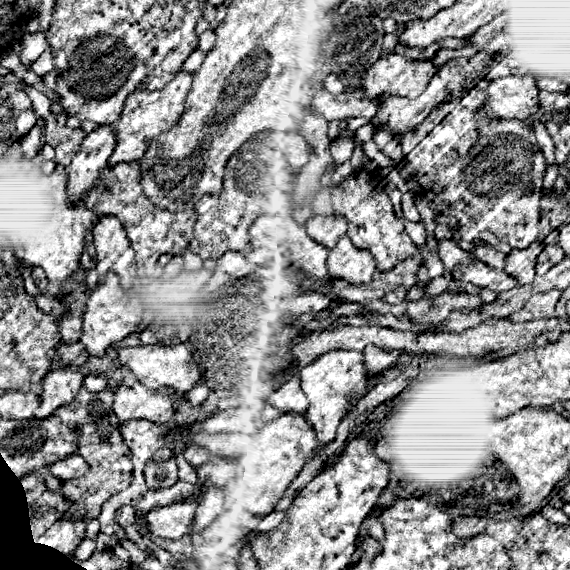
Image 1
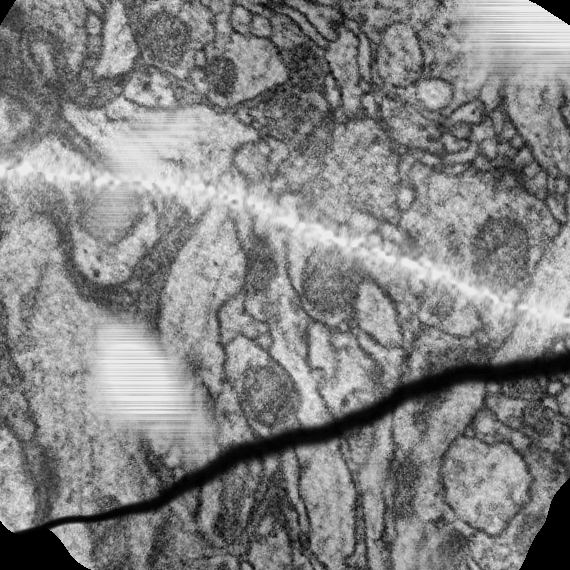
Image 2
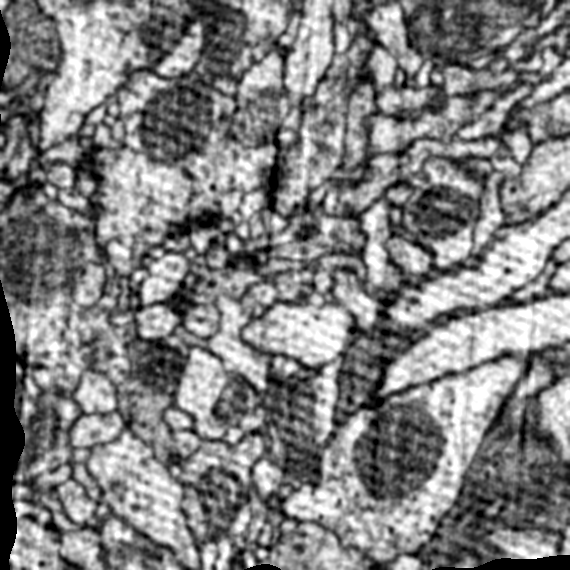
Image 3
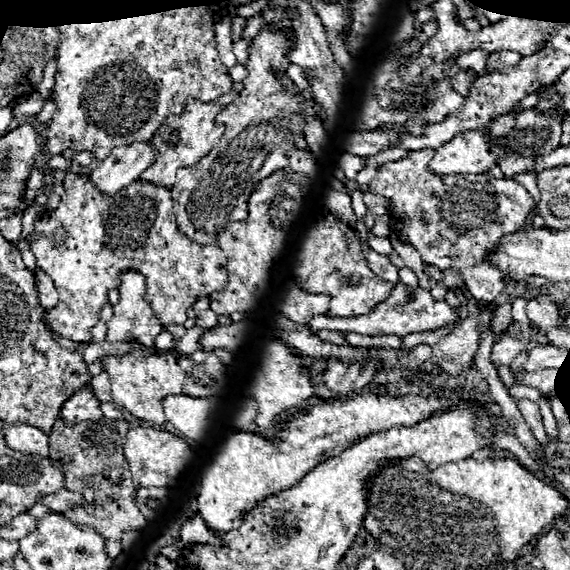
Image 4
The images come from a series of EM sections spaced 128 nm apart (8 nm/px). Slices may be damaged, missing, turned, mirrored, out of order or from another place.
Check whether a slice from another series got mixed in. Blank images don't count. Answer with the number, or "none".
none

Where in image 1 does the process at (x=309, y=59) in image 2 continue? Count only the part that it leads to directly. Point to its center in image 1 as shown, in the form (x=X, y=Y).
(x=100, y=441)

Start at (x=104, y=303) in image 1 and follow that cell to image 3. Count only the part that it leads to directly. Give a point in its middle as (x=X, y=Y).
(x=237, y=356)

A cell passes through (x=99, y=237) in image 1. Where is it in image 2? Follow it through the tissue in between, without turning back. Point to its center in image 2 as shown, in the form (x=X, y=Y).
(x=340, y=53)

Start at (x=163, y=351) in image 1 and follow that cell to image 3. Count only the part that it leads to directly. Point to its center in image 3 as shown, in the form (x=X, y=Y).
(x=316, y=336)

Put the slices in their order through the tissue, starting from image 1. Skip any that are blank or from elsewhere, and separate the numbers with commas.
1, 4, 3, 2

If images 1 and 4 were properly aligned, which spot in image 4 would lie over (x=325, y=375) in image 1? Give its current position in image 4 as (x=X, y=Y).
(x=272, y=405)

